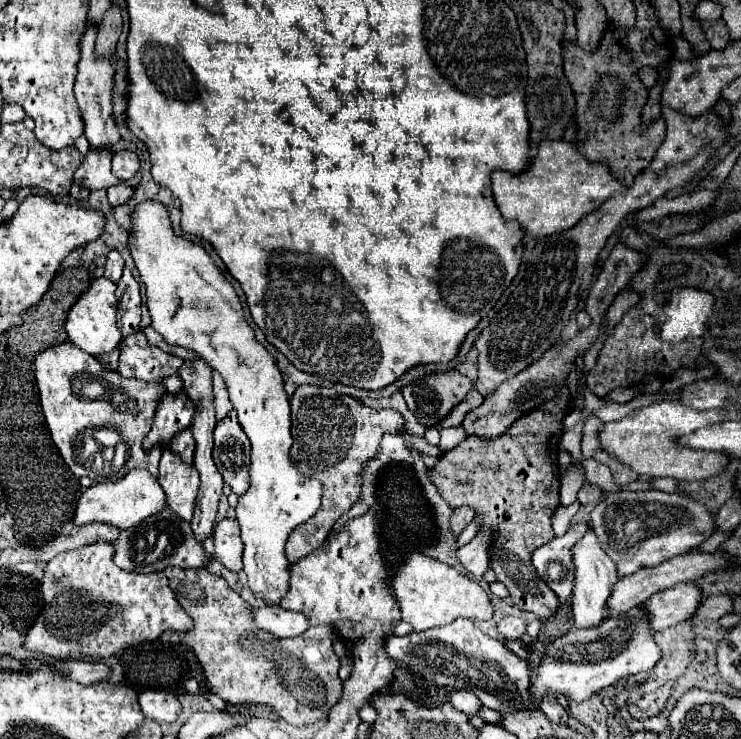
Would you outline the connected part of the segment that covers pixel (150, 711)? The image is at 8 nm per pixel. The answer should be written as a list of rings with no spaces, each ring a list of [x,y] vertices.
[[[147,690],[139,694],[139,706],[147,718],[157,722],[175,722],[181,710],[177,698],[165,690]]]

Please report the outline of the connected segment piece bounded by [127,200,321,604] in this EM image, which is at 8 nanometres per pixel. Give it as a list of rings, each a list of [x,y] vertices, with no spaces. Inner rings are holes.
[[[147,200],[135,206],[135,210],[131,212],[131,234],[127,246],[147,288],[147,308],[151,314],[151,326],[163,336],[167,344],[195,350],[211,368],[215,368],[223,376],[233,408],[237,410],[239,424],[251,440],[249,490],[243,496],[239,496],[239,504],[235,508],[241,526],[241,540],[245,544],[243,570],[249,578],[249,586],[255,592],[255,596],[271,604],[279,604],[279,600],[285,596],[289,588],[289,560],[285,556],[287,536],[295,526],[309,520],[321,506],[321,484],[317,480],[303,478],[289,460],[289,448],[293,444],[289,396],[283,388],[283,376],[277,368],[277,358],[271,356],[271,352],[257,342],[253,328],[245,322],[239,296],[231,282],[213,264],[203,246],[173,232],[169,210],[161,202]]]

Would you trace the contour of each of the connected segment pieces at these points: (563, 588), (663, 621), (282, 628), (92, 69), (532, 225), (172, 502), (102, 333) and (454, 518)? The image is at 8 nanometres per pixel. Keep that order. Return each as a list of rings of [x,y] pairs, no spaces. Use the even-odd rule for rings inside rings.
[[[583,522],[573,524],[565,536],[553,538],[533,552],[533,566],[539,574],[539,578],[547,586],[551,586],[551,590],[561,600],[571,596],[571,588],[573,588],[573,562],[569,566],[571,548],[585,532],[587,532],[587,524],[583,524]]]
[[[677,584],[673,588],[653,594],[643,604],[643,610],[649,616],[649,628],[653,632],[659,632],[673,624],[689,620],[699,602],[701,602],[699,588],[695,588],[693,584]]]
[[[265,604],[259,608],[251,608],[251,612],[253,612],[255,626],[263,632],[269,632],[275,638],[293,638],[309,628],[303,614],[289,612],[279,606]]]
[[[87,26],[87,32],[81,38],[81,60],[79,60],[79,74],[75,80],[75,100],[85,124],[85,138],[89,140],[93,150],[107,150],[113,144],[121,140],[115,122],[111,118],[111,84],[113,84],[113,66],[111,66],[111,56],[95,56],[93,46],[95,46],[95,34],[97,28]]]
[[[543,140],[537,146],[537,156],[533,156],[527,166],[529,166],[527,170],[517,172],[517,174],[511,174],[505,170],[491,172],[491,190],[493,190],[493,198],[497,202],[499,212],[503,214],[505,220],[519,222],[527,236],[551,236],[553,232],[563,232],[567,228],[573,228],[577,220],[597,210],[613,192],[625,190],[625,186],[621,186],[611,176],[607,166],[603,168],[603,164],[589,164],[577,152],[577,148],[565,140]]]
[[[167,448],[159,462],[159,484],[167,496],[167,506],[179,518],[191,522],[199,488],[199,472],[193,466],[179,466],[179,456]]]
[[[97,278],[93,280],[93,286],[89,286],[87,292],[83,292],[77,302],[71,306],[65,318],[65,332],[69,340],[81,348],[87,354],[103,354],[111,352],[119,342],[121,342],[121,330],[117,328],[117,298],[115,298],[115,284],[107,278]]]
[[[467,506],[455,508],[453,514],[451,514],[451,532],[455,532],[455,536],[459,536],[471,520],[473,520],[473,510],[471,508],[467,508]]]

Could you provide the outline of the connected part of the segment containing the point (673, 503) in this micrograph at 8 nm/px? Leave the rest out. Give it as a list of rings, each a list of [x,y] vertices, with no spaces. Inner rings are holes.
[[[619,490],[619,492],[607,494],[607,498],[601,500],[593,508],[591,524],[601,542],[601,548],[615,562],[619,576],[629,576],[631,572],[637,572],[639,568],[657,566],[677,554],[685,554],[693,546],[701,544],[703,540],[707,540],[713,534],[713,516],[707,512],[707,508],[703,504],[699,504],[691,498],[685,498],[677,492],[667,494],[661,490],[643,490],[643,492]]]

